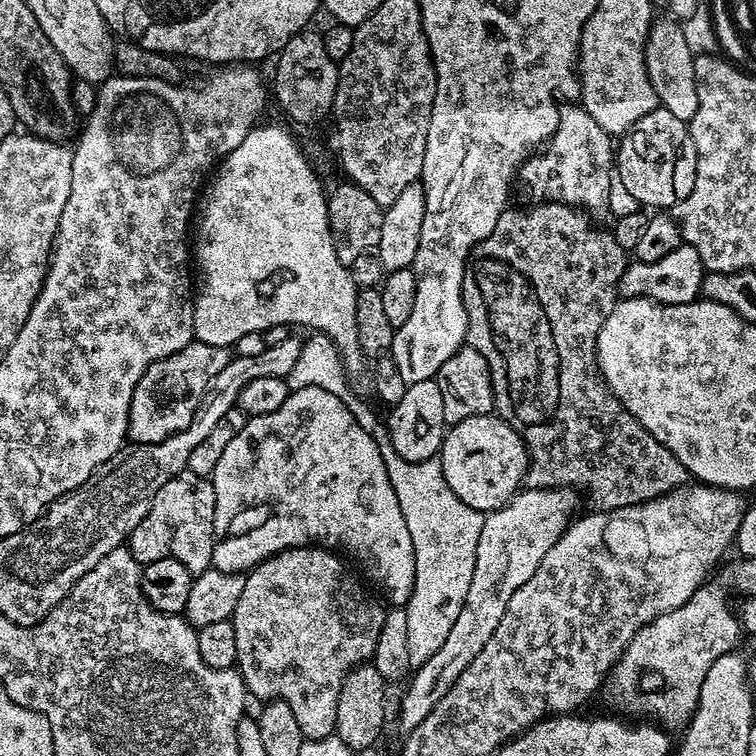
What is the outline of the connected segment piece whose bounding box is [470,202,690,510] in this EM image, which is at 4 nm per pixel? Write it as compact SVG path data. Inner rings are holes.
M536 202L531 205L533 208L515 208L509 206L505 208L504 213L498 218L498 226L482 242L478 242L473 248L470 264L474 271L471 273L472 282L476 282L476 288L480 292L480 300L486 310L486 320L490 330L490 342L492 348L504 368L504 376L500 379L506 386L506 396L512 406L514 418L524 424L524 426L514 426L518 435L520 435L525 444L528 445L528 475L526 477L527 487L530 488L570 488L581 490L585 488L588 496L592 499L591 507L596 510L607 510L609 508L625 508L631 504L640 504L644 500L653 500L659 496L665 496L668 492L673 492L676 488L682 488L689 483L690 477L686 466L674 458L634 414L630 414L622 406L622 402L612 391L608 384L600 375L600 367L596 365L596 339L610 314L616 309L618 303L618 289L620 279L630 263L629 253L618 244L614 234L607 228L599 228L596 224L591 224L589 213L574 208L570 204L550 204L547 202Z

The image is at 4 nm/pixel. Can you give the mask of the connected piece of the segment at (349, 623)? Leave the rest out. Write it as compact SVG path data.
M319 546L306 548L287 548L270 558L266 558L261 564L256 565L245 575L245 586L239 595L238 604L234 607L230 621L233 624L235 641L237 643L237 658L235 667L244 680L245 689L252 692L260 699L260 702L272 700L284 700L290 706L291 713L295 715L295 721L301 727L305 740L321 740L333 735L336 730L336 707L338 706L338 690L342 690L342 682L352 668L356 665L371 661L378 641L378 634L382 631L382 624L386 608L383 603L375 604L370 597L364 593L364 588L348 573L349 565L335 551Z

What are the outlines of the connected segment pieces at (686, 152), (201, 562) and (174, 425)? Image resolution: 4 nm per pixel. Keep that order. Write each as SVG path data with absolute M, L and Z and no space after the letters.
M663 106L650 110L650 114L638 118L632 129L619 137L614 152L614 172L618 181L634 194L640 206L648 210L675 209L678 201L686 199L690 190L694 190L696 177L696 147L688 124L682 118L674 118L674 114L670 114L670 110Z
M190 471L179 472L154 494L146 518L134 526L126 546L140 565L153 564L162 558L174 558L193 574L212 568L212 555L216 545L214 534L214 510L216 495L209 477L199 477Z
M201 340L182 346L178 354L170 354L154 362L142 374L138 386L134 386L134 398L130 402L128 415L128 440L134 444L153 444L162 442L178 430L186 430L200 409L202 398L210 382L232 361L233 353L222 346L210 346Z

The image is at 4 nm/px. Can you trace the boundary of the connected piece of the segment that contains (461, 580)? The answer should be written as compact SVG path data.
M387 442L380 444L380 453L386 464L386 474L390 474L390 486L394 486L394 494L398 494L398 506L402 506L402 518L406 518L410 542L414 542L414 590L406 605L407 625L412 624L412 644L442 646L442 642L446 642L446 634L450 634L450 626L454 626L462 611L462 602L466 602L466 590L470 590L470 578L474 574L474 558L478 554L478 538L482 534L485 513L466 506L466 502L462 502L462 498L450 490L439 459L406 462L406 458L398 458L392 445Z

